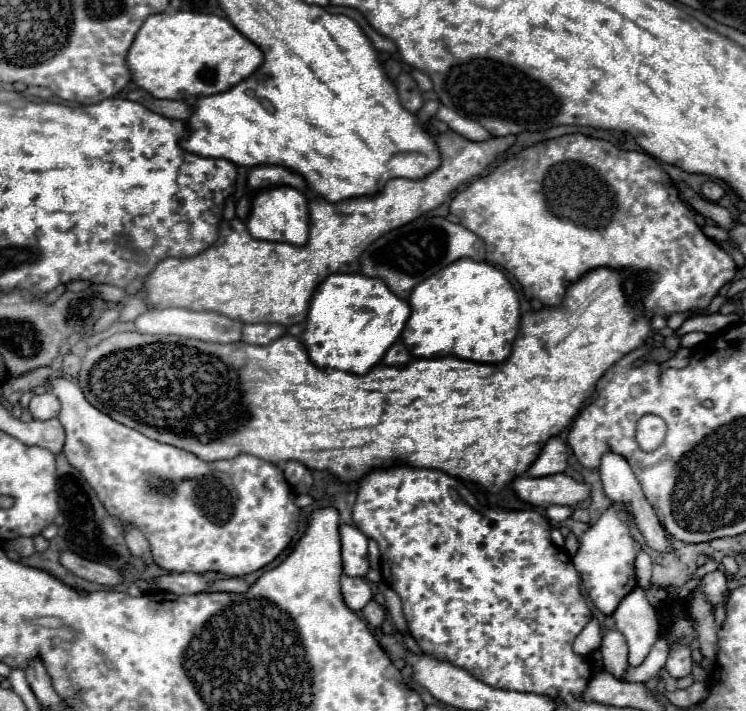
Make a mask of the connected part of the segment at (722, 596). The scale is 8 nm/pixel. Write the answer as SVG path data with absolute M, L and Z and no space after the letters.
M714 570L710 574L706 574L700 584L696 586L696 590L704 590L704 596L708 598L708 602L712 602L712 606L724 604L728 600L728 576L722 570Z

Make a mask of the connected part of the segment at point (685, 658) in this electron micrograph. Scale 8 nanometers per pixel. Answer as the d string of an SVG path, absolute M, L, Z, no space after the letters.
M674 646L668 662L666 662L666 670L672 678L684 678L692 672L692 658L690 658L690 648L688 646Z

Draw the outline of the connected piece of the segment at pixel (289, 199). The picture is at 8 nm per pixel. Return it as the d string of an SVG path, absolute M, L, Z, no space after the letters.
M278 186L258 192L252 200L252 212L246 220L246 226L254 238L266 242L292 242L292 246L304 246L304 242L308 242L308 200L302 192L290 186Z

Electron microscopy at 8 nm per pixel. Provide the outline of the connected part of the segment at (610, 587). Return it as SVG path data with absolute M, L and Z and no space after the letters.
M612 504L600 516L600 520L584 532L580 540L580 548L572 558L578 574L582 576L582 584L588 590L590 600L606 616L610 616L616 610L616 606L622 602L622 598L638 586L634 574L634 560L636 560L634 540L630 536L626 520L628 514L622 510L622 506Z

